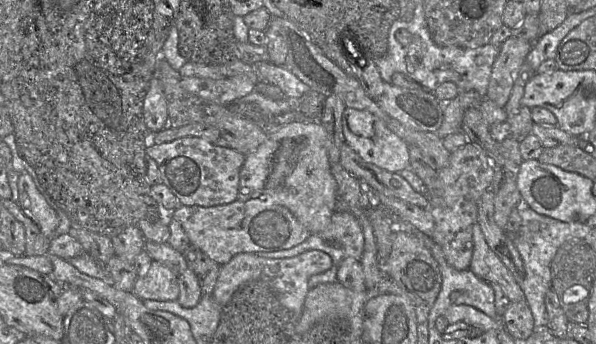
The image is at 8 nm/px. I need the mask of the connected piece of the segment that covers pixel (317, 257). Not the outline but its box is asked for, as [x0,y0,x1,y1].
[212,250,332,317]

